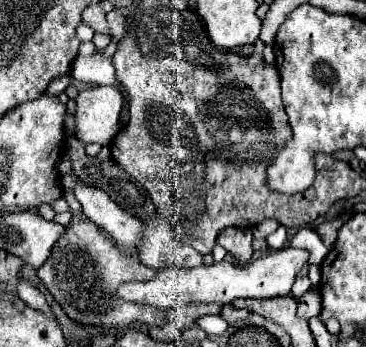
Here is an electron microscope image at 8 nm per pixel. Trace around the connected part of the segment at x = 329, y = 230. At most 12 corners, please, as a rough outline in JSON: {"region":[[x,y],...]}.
{"region":[[340,218],[326,220],[316,226],[324,246],[336,242],[336,232],[342,226]]}

